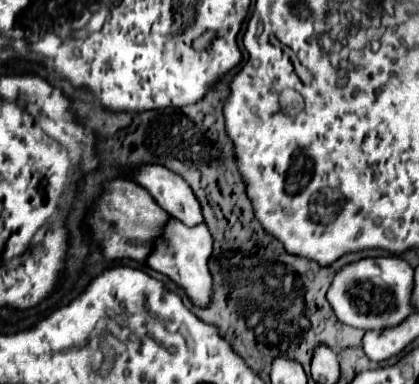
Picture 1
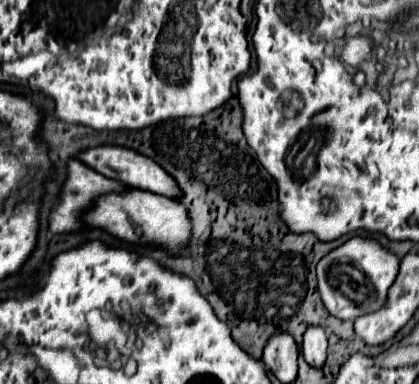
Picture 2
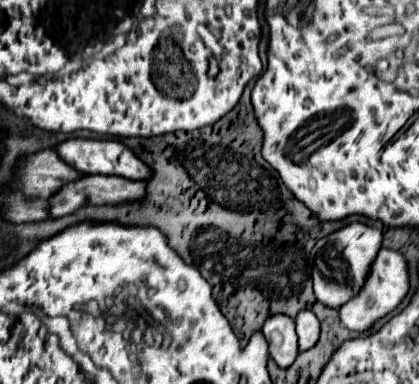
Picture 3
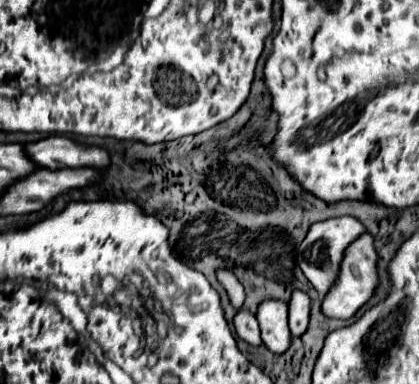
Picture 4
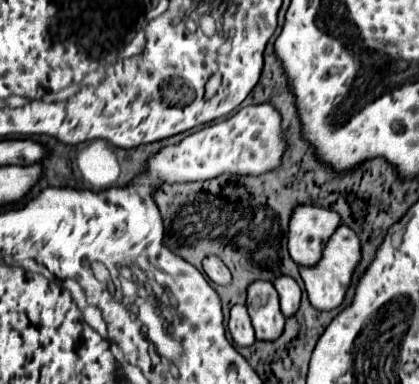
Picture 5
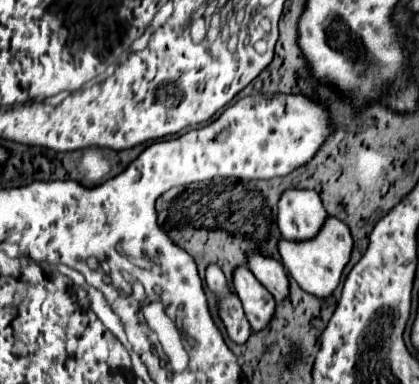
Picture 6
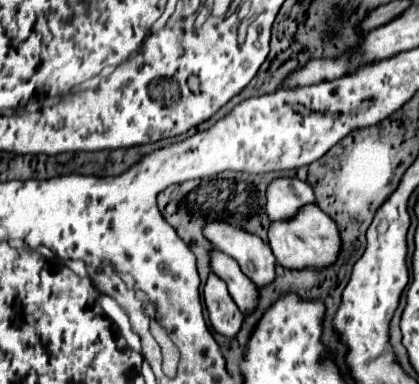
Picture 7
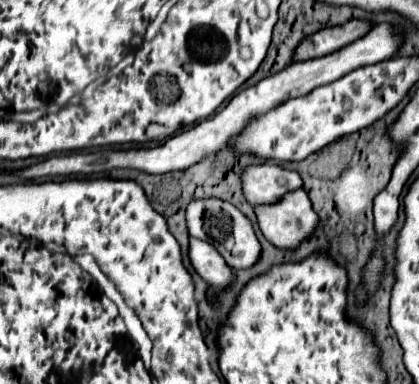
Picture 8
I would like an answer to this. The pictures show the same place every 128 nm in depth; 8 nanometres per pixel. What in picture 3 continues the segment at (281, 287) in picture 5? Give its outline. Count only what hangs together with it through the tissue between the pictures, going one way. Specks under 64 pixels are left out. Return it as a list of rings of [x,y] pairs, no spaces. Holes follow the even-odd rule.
[[[300,312],[296,318],[296,334],[300,340],[300,350],[312,348],[320,338],[320,322],[312,312]]]

